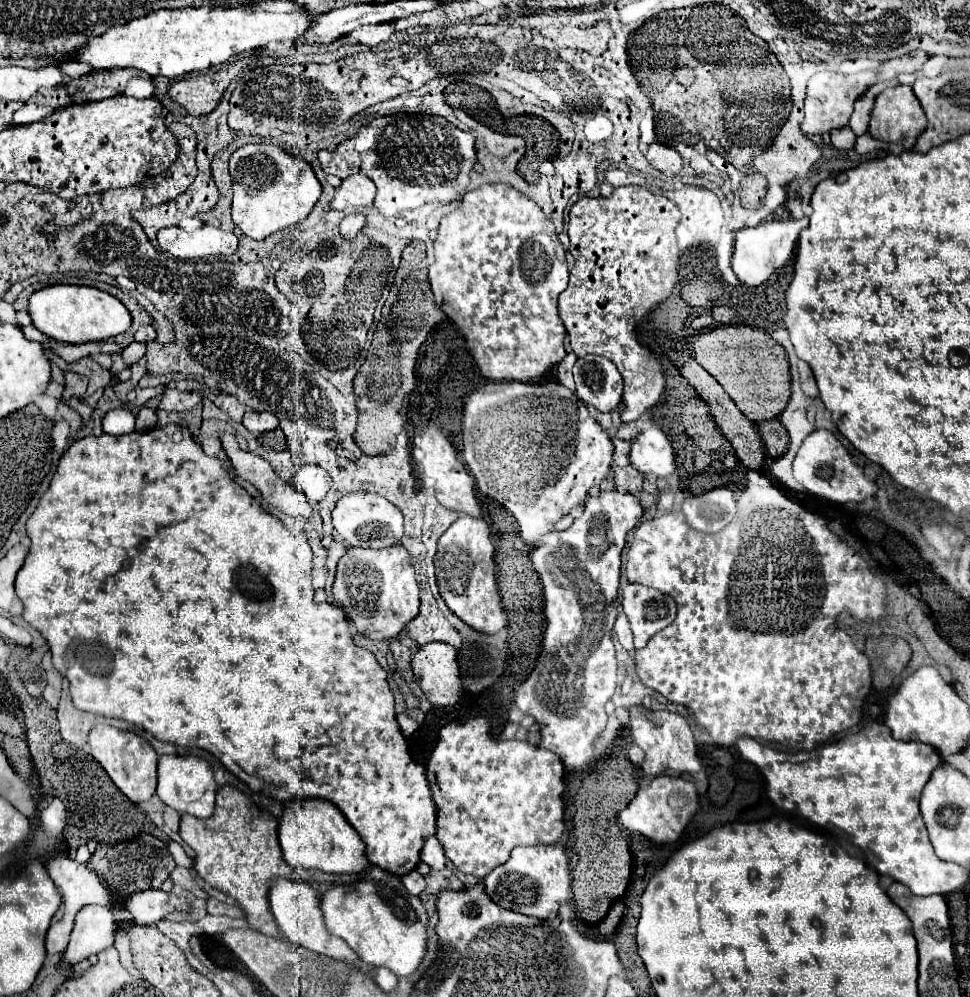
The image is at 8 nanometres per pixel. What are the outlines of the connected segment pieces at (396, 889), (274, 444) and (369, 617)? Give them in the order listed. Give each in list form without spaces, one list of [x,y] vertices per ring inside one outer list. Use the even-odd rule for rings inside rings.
[[[373,865],[365,879],[357,885],[333,885],[321,897],[325,925],[331,935],[341,937],[363,963],[373,967],[387,967],[397,977],[413,975],[427,955],[427,925],[429,915],[417,895],[411,895],[399,877]]]
[[[277,427],[273,431],[267,431],[263,435],[259,435],[259,441],[271,449],[277,449],[277,451],[283,451],[285,449],[285,435],[283,431]]]
[[[405,517],[405,537],[401,539],[401,545],[387,549],[349,549],[347,555],[341,557],[333,583],[333,597],[341,601],[349,621],[359,633],[373,639],[393,639],[417,615],[419,587],[415,571],[435,569],[433,551],[421,541],[421,529],[423,517]]]

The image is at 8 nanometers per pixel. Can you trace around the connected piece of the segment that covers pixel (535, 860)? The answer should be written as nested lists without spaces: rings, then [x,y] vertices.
[[[533,845],[533,847],[515,847],[507,863],[493,869],[483,879],[487,897],[501,905],[503,909],[537,917],[553,919],[559,913],[559,907],[571,897],[571,875],[565,849],[561,845]]]

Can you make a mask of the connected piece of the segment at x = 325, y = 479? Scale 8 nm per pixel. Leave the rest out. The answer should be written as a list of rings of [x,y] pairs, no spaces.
[[[303,465],[293,477],[293,485],[297,489],[301,489],[311,503],[317,503],[329,493],[331,477],[329,477],[329,473],[323,467]]]

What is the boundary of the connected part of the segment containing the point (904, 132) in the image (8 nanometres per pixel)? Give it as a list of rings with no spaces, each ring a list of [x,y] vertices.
[[[909,85],[889,87],[881,95],[877,95],[875,107],[871,111],[871,121],[869,121],[869,133],[873,139],[885,141],[885,143],[899,141],[905,145],[905,149],[911,149],[917,137],[925,131],[925,127],[927,127],[927,117]]]

